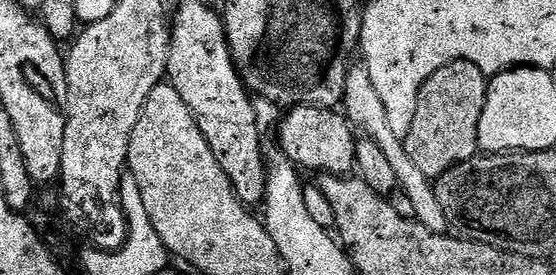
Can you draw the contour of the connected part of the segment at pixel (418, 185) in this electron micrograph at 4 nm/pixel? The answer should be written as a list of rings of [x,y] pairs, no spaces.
[[[351,64],[341,108],[344,110],[345,120],[349,121],[361,136],[371,137],[376,143],[376,147],[380,147],[380,151],[384,151],[393,173],[396,174],[398,189],[404,195],[408,195],[412,208],[416,211],[414,220],[420,222],[424,227],[428,227],[428,231],[446,233],[448,229],[446,216],[440,207],[440,199],[436,199],[434,181],[426,177],[424,171],[419,171],[416,163],[412,163],[403,138],[398,137],[392,123],[388,123],[388,111],[384,111],[384,103],[380,100],[376,87],[372,87],[372,79],[368,75],[365,64]]]

